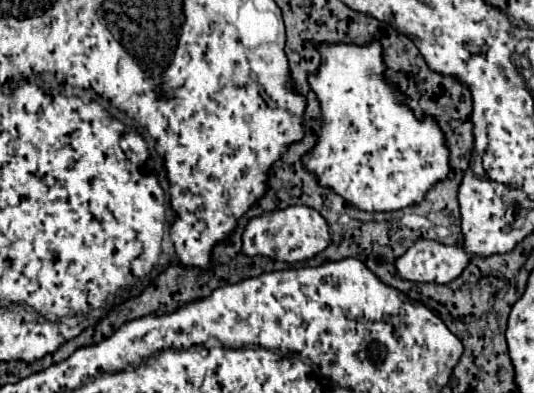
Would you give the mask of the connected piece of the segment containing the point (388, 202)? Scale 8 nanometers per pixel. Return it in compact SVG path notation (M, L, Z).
M379 39L365 45L315 43L315 47L323 65L317 73L309 75L309 87L315 91L321 105L321 133L313 149L301 157L303 167L315 175L321 187L335 191L353 207L369 213L397 211L421 203L427 191L449 173L449 147L437 119L429 115L417 119L405 103L407 95L385 79L383 45Z

